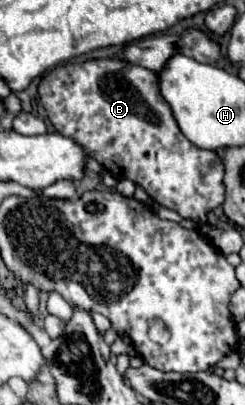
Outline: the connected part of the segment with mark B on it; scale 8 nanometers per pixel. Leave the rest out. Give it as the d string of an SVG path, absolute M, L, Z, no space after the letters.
M90 58L50 70L40 80L38 94L54 128L64 136L74 138L116 180L128 178L134 184L140 184L156 204L178 212L186 220L206 224L208 212L224 202L224 166L216 152L200 150L190 144L186 136L182 136L170 104L162 100L158 80L158 74L150 72L148 68L134 68L134 64L122 64L122 60Z

